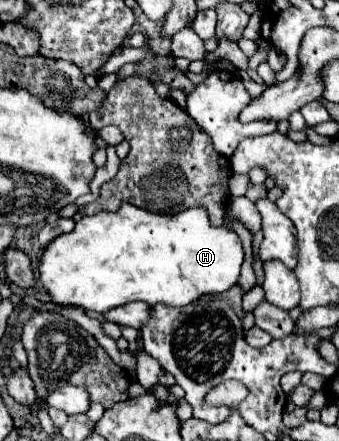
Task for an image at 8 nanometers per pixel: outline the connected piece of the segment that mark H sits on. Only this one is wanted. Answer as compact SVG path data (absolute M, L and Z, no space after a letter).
M121 204L117 212L97 212L75 224L75 230L59 236L41 254L41 284L59 304L79 306L83 310L107 312L135 300L147 304L187 306L201 296L221 294L237 284L245 252L241 238L227 226L213 226L205 208L187 208L179 214L153 214L133 204Z

